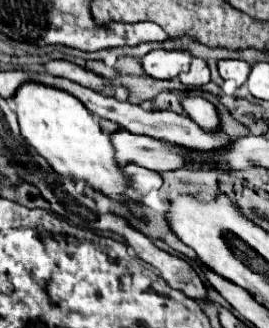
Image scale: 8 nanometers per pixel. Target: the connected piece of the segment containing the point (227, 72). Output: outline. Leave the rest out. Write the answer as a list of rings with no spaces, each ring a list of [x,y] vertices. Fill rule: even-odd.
[[[229,59],[227,61],[219,61],[221,79],[223,81],[231,79],[231,81],[237,83],[237,87],[241,87],[247,81],[249,71],[251,71],[251,67],[245,61],[229,61]]]

